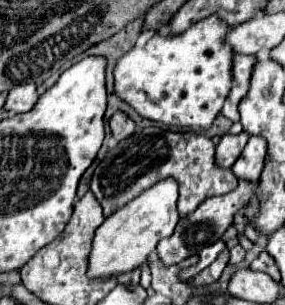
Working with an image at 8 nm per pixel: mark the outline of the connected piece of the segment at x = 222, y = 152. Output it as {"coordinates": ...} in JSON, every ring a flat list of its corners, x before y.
{"coordinates":[[243,131,239,135,223,135,217,145,217,151,215,151,215,165,231,169,233,163,237,161,237,157,241,155,247,139,249,139,249,135,245,135]]}

